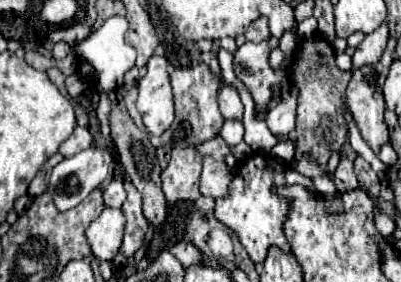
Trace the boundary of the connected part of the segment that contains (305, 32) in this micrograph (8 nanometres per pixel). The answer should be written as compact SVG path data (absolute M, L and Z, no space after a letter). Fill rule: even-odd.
M315 16L305 18L303 22L299 23L297 34L303 36L303 38L307 38L307 36L315 36L315 34L317 34L317 20L315 20Z

